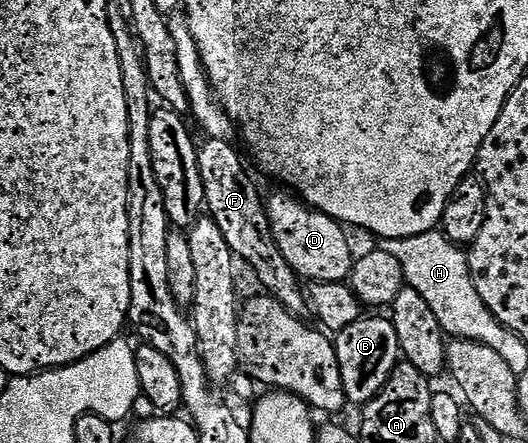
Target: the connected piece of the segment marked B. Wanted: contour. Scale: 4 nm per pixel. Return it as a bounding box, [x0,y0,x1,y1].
[334,316,402,406]

